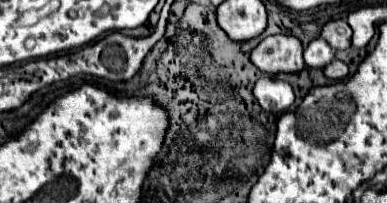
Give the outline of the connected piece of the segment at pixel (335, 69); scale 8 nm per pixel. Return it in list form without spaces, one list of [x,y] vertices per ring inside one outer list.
[[[333,60],[327,68],[325,68],[325,76],[331,80],[343,80],[349,76],[349,66],[343,64],[341,60]]]

